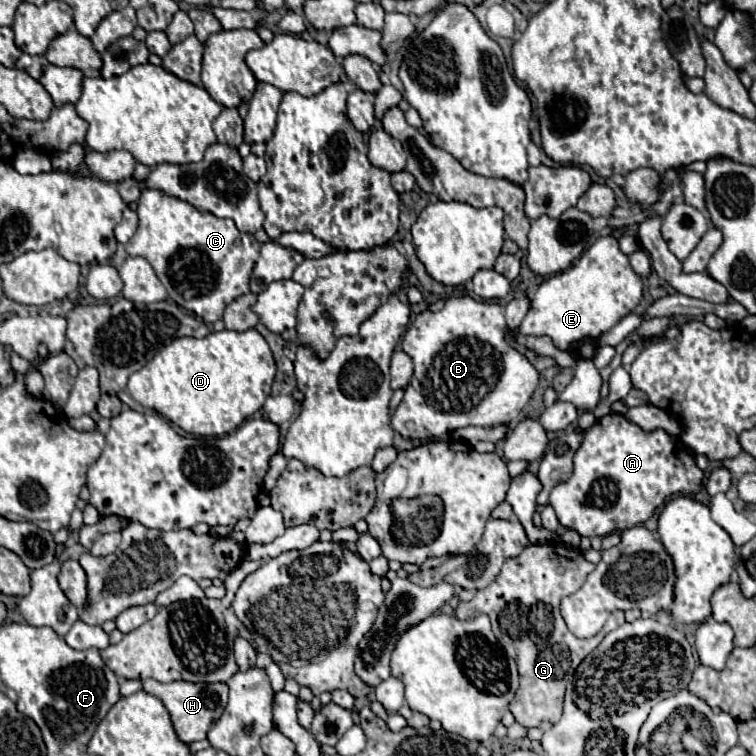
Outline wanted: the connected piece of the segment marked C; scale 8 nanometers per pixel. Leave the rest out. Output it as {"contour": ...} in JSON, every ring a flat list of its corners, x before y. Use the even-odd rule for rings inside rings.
{"contour":[[145,188,141,192,137,214,139,228,129,244,125,244,125,250,129,256,143,256,149,260,175,304,203,322,213,324,223,318,225,306,249,292,261,244,253,234,239,232,233,220,223,220,211,212,197,210,189,202,167,196,155,188]]}

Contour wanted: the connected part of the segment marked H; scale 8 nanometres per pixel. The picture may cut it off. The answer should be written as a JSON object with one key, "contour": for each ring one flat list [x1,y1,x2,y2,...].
{"contour":[[143,680,143,690,147,694,157,696,165,704,165,708,171,714,177,736,185,744,191,744,195,740,203,740,207,736,207,730,221,716,225,704,227,704,227,686,223,682,217,682,217,684,193,684,193,682,183,682,183,680,179,680,179,682]]}

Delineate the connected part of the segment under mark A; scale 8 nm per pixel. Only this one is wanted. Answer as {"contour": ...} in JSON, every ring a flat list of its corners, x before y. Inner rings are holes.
{"contour":[[607,414,599,418,593,428,583,432,583,444,575,452,575,470,567,482,561,482,553,488,549,504,555,508,559,522,565,528,577,530,581,536,607,536,613,532,623,532,637,524,647,522,657,508,663,506,665,498,673,494,693,494,699,492,703,472,697,468,693,454,681,440,665,436,665,432,643,432,621,414]]}

